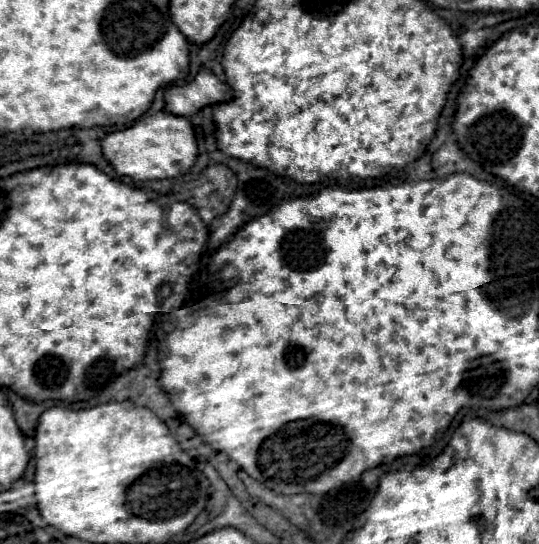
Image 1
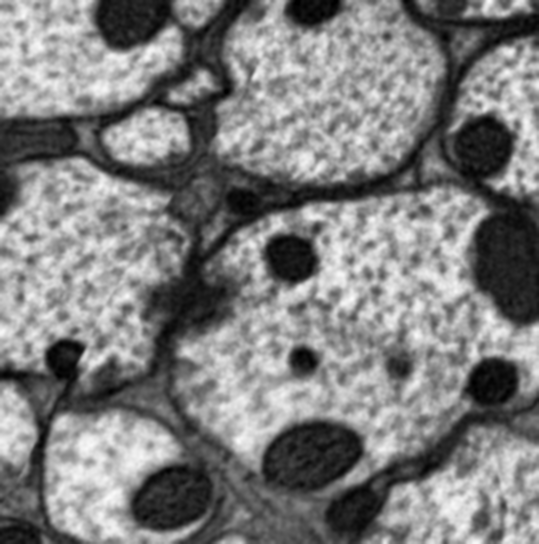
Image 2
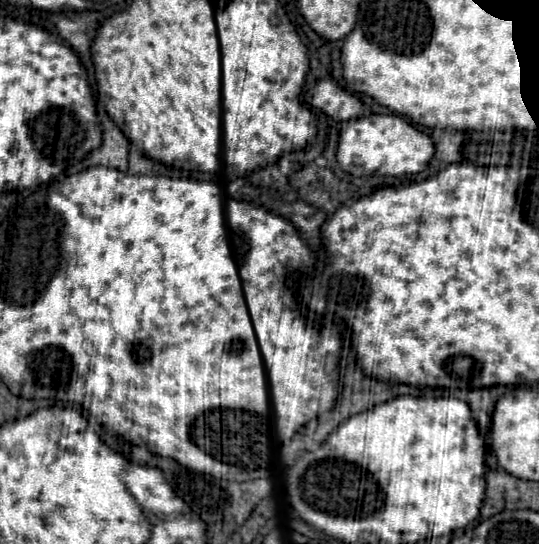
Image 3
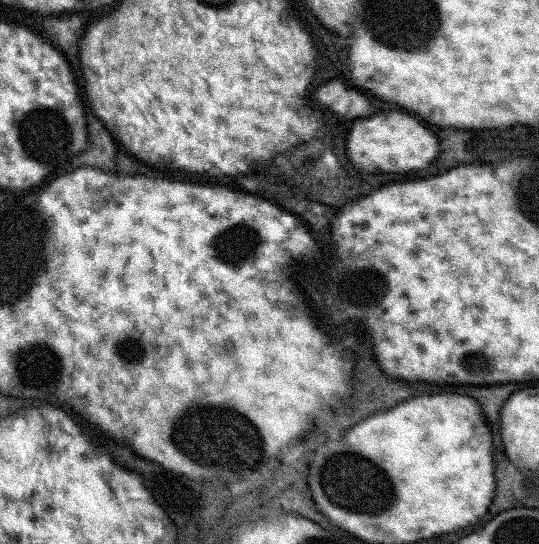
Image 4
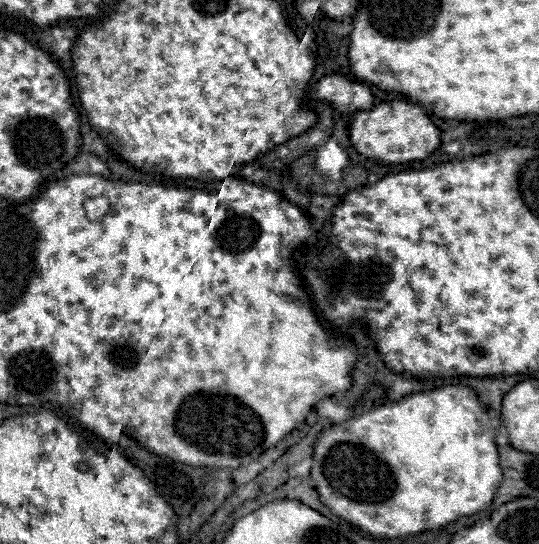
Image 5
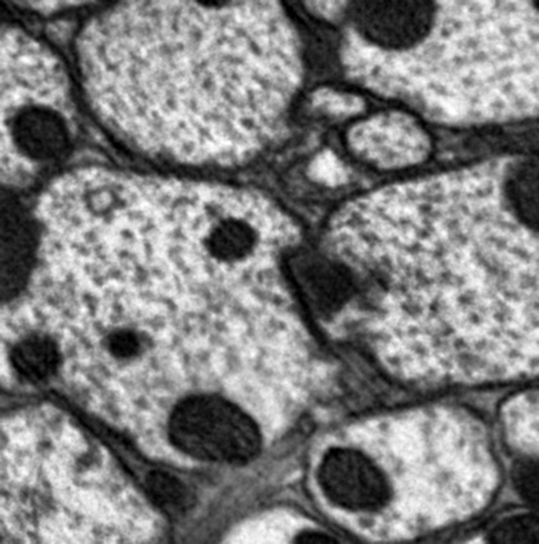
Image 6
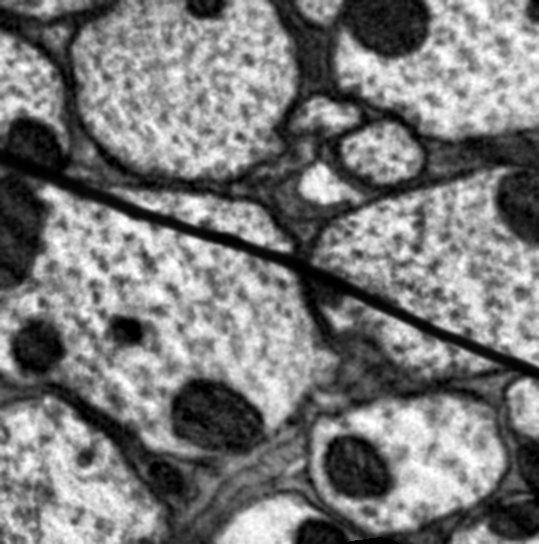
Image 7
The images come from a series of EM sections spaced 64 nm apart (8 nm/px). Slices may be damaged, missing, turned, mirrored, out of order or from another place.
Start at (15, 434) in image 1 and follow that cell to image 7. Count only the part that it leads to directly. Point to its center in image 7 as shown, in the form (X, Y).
(538, 405)

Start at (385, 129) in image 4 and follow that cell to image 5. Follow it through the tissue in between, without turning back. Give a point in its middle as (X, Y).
(396, 131)

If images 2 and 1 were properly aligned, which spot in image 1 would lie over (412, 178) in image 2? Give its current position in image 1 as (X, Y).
(428, 167)

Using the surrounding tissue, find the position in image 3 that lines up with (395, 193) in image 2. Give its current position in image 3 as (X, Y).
(153, 180)

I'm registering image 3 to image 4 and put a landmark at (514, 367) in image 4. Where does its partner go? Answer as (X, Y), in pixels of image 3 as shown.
(501, 369)

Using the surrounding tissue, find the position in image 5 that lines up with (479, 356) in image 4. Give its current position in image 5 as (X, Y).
(483, 347)

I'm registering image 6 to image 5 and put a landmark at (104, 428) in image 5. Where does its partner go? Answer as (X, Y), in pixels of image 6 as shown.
(108, 419)

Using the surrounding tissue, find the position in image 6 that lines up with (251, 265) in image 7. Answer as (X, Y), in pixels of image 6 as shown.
(245, 280)

